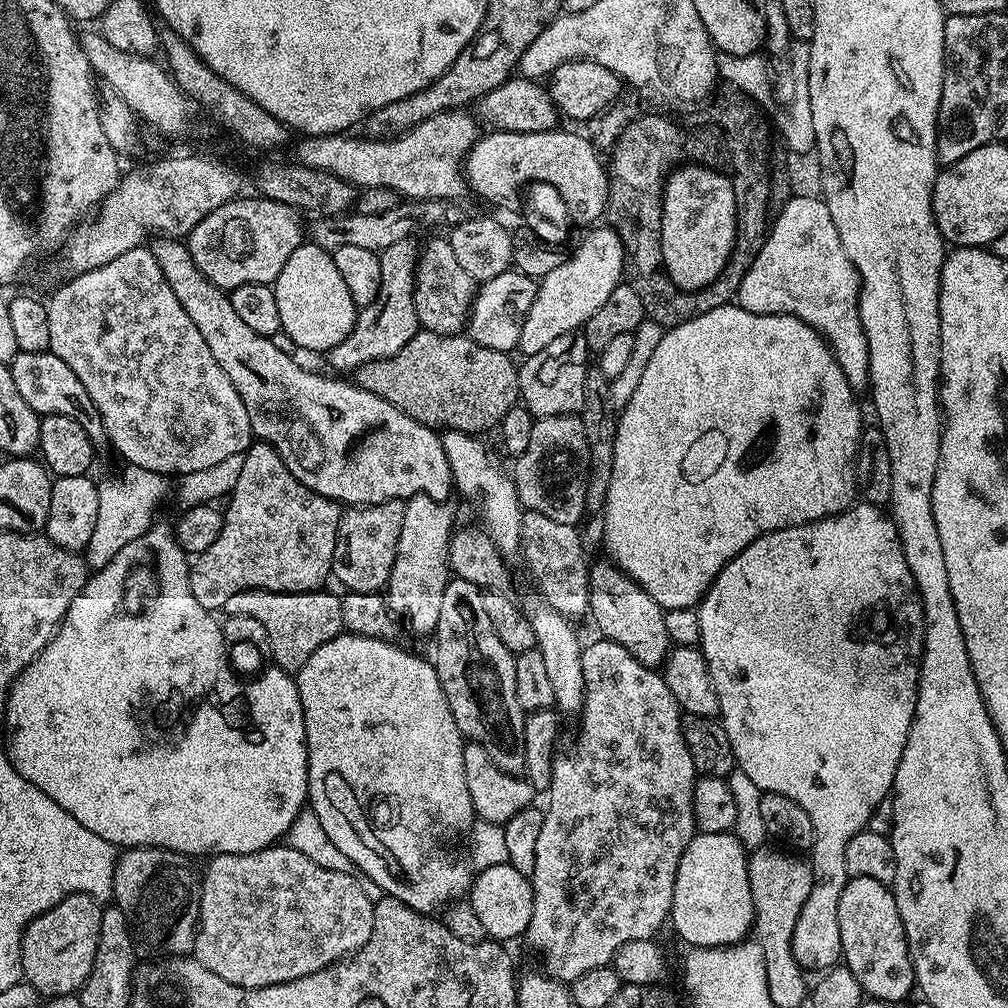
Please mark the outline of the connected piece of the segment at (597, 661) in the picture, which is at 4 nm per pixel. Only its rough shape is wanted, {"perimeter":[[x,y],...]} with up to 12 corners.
{"perimeter":[[582,647],[526,941],[561,982],[669,919],[698,829],[680,704]]}

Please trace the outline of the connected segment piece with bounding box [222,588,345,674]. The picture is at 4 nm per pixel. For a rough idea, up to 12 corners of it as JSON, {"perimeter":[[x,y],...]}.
{"perimeter":[[242,590],[224,616],[262,622],[271,663],[295,674],[345,631],[328,591]]}

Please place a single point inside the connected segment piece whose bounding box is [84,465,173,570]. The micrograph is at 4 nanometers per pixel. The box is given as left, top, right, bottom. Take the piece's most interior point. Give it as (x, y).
(127, 501)

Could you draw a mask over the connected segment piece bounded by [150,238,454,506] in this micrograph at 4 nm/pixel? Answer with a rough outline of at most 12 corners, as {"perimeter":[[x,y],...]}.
{"perimeter":[[153,241],[253,437],[341,506],[453,495],[433,429],[254,334]]}

